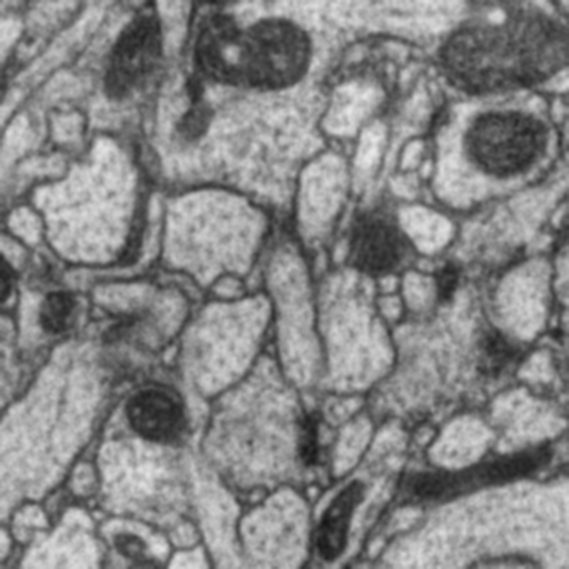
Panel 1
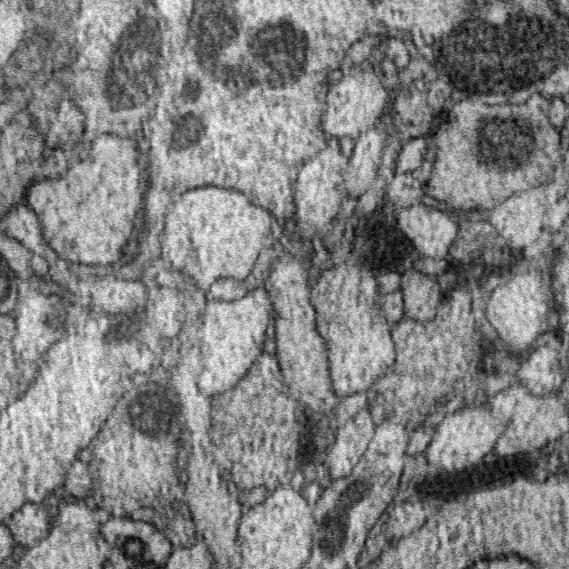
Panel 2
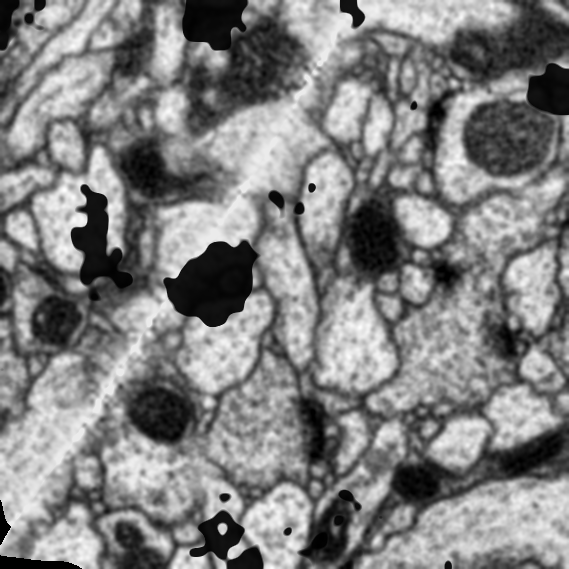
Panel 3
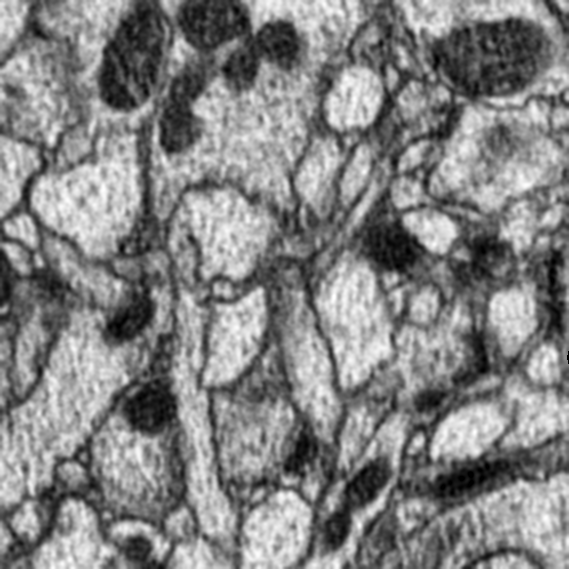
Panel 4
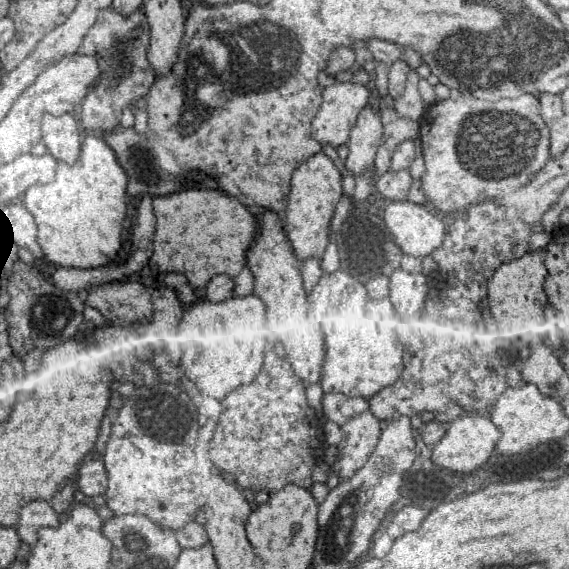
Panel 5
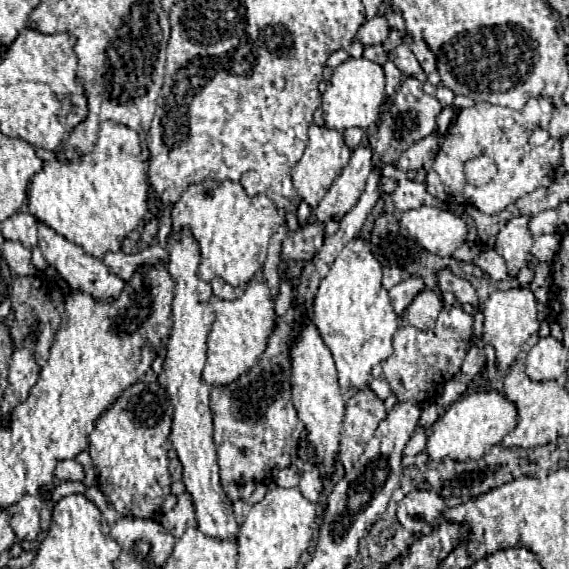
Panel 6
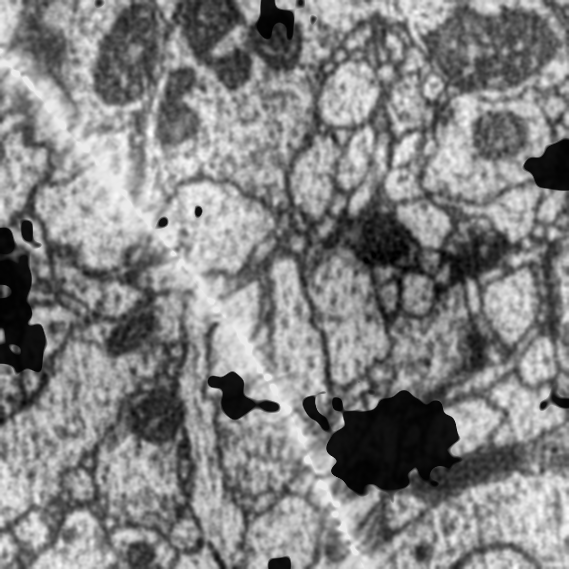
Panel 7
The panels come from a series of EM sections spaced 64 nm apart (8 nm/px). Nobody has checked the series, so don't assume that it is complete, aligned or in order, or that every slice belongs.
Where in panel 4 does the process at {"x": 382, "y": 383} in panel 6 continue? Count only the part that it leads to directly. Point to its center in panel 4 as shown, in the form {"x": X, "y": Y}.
{"x": 374, "y": 389}

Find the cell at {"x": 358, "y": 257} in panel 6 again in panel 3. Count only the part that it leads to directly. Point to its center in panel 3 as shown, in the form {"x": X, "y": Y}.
{"x": 354, "y": 356}

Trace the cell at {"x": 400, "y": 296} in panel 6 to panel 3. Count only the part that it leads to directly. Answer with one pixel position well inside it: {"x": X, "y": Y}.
{"x": 393, "y": 307}

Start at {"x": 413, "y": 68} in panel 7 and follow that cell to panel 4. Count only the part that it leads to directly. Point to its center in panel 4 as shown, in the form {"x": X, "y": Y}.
{"x": 425, "y": 67}

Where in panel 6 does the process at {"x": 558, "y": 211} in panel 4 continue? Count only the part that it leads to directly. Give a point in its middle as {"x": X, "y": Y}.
{"x": 542, "y": 223}

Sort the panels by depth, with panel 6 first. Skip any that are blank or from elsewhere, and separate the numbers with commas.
6, 4, 7, 2, 1, 5, 3

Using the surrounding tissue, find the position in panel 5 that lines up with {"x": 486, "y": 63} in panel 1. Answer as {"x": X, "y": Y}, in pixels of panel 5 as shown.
{"x": 478, "y": 64}

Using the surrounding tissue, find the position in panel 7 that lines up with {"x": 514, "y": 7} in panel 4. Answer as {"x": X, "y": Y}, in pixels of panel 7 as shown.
{"x": 509, "y": 0}

